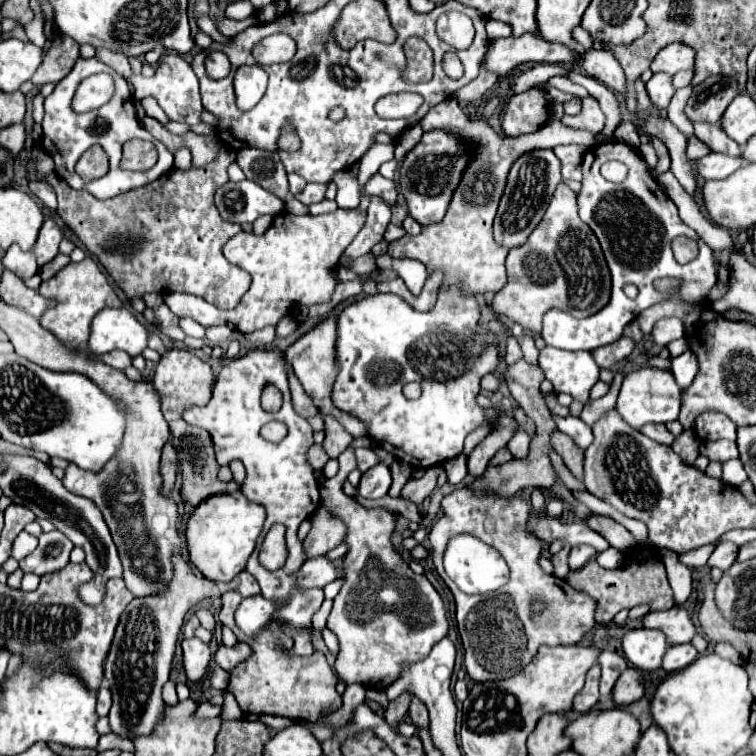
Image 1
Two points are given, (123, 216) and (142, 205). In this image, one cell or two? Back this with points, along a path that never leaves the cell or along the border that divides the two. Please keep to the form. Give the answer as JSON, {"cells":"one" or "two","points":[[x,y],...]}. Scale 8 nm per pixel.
{"cells":"one","points":[[130,205]]}

